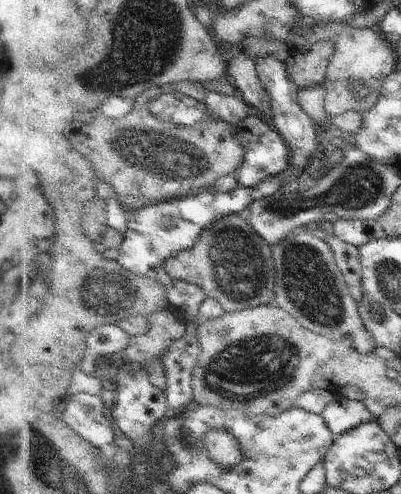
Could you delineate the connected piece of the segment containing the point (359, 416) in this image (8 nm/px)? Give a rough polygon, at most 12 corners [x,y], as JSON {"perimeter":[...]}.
{"perimeter":[[336,396],[323,415],[337,439],[380,422],[367,400]]}

